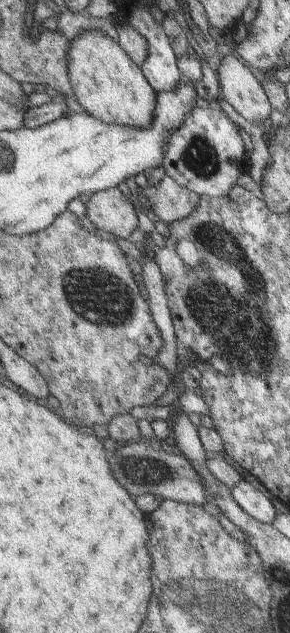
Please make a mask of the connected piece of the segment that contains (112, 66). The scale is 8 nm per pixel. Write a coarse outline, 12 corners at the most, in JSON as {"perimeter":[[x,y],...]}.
{"perimeter":[[101,31],[70,43],[85,111],[151,129],[158,94]]}

